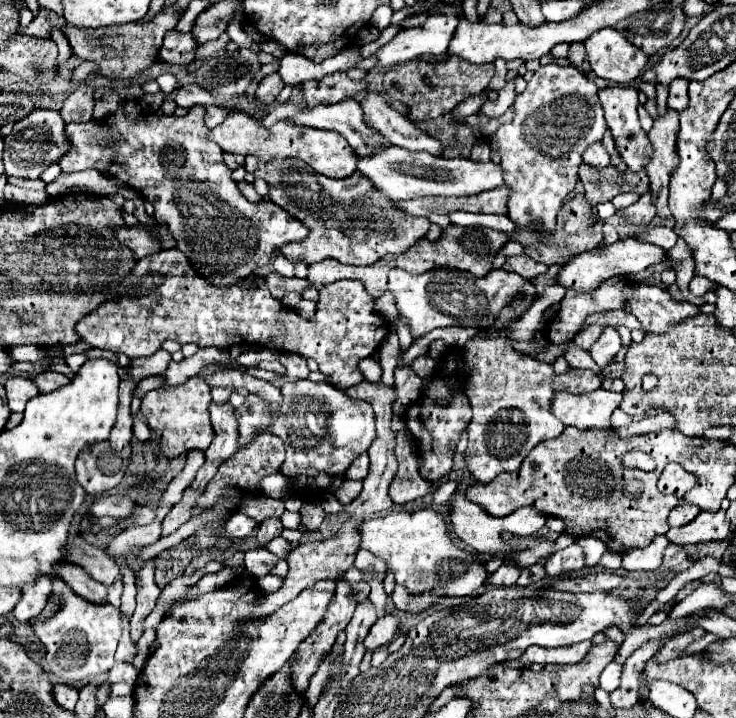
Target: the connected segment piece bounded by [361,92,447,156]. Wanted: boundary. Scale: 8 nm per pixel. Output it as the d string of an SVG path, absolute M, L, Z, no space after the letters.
M367 92L361 102L361 108L365 112L367 124L375 126L375 130L379 130L395 146L401 146L405 150L425 150L433 156L443 156L447 144L429 136L417 124L409 122L407 116L393 110L381 94Z

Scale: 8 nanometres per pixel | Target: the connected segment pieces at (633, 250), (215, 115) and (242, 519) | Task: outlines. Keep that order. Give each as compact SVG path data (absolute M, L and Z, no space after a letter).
M627 238L627 240L619 240L611 246L607 246L605 250L591 250L587 254L579 254L579 258L575 258L575 262L569 262L567 266L563 266L557 274L557 284L565 286L567 290L573 288L581 294L587 294L591 290L595 290L601 282L617 276L617 274L637 274L637 272L643 272L645 268L649 268L651 264L657 264L657 262L669 262L669 256L667 256L667 250L655 246L655 244L649 244L649 242L639 242L639 240L633 240L633 238Z
M207 104L205 106L205 124L209 128L215 128L217 124L221 124L225 116L227 116L227 112L225 110L219 110L215 104Z
M235 512L231 518L228 518L225 524L225 538L233 542L247 538L251 534L251 530L255 528L255 520L245 516L243 512Z

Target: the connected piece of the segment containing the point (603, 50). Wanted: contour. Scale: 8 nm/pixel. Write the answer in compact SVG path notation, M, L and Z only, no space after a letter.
M605 26L583 40L591 70L617 86L637 82L649 64L649 56L633 46L613 26Z

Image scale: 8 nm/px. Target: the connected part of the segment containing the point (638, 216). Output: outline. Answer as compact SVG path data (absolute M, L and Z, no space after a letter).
M643 194L639 202L621 210L621 216L629 224L649 224L655 218L655 204L651 202L651 194Z

